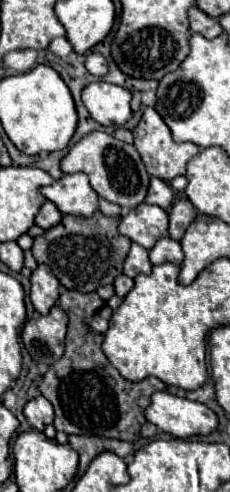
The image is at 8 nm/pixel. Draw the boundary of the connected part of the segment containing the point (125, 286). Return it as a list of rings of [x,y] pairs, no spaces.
[[[119,275],[113,285],[115,285],[115,293],[117,293],[119,297],[125,297],[125,295],[133,289],[133,279],[127,277],[127,275]]]

